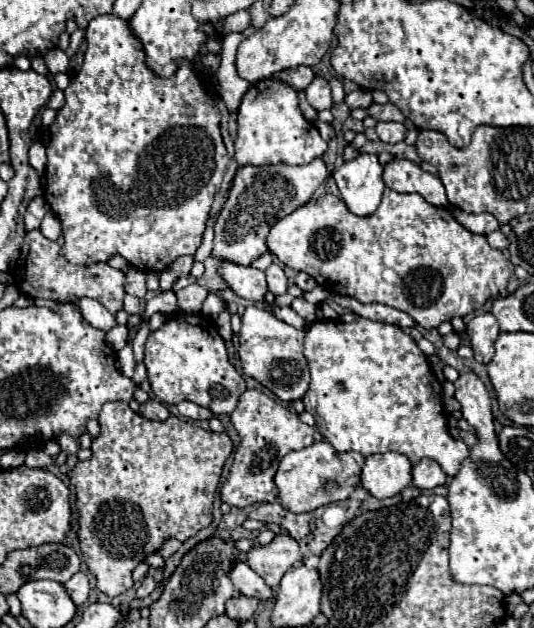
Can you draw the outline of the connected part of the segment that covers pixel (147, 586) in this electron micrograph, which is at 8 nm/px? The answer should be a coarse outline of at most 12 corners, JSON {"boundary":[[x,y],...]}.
{"boundary":[[151,575],[139,585],[135,599],[145,599],[155,591],[155,581]]}

